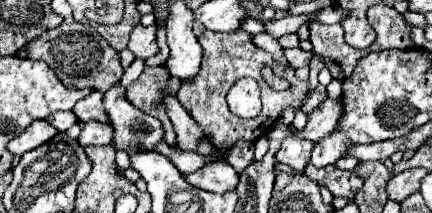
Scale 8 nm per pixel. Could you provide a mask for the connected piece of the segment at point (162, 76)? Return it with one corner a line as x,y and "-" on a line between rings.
164,65
160,67
146,67
142,74
128,89
126,89
126,99
140,111
160,119
160,123
164,125
164,141
174,145
174,129
172,123
164,111
164,103
162,103
162,91
168,93
178,93
180,89
180,81
176,81
174,77
168,77
168,71
164,69

